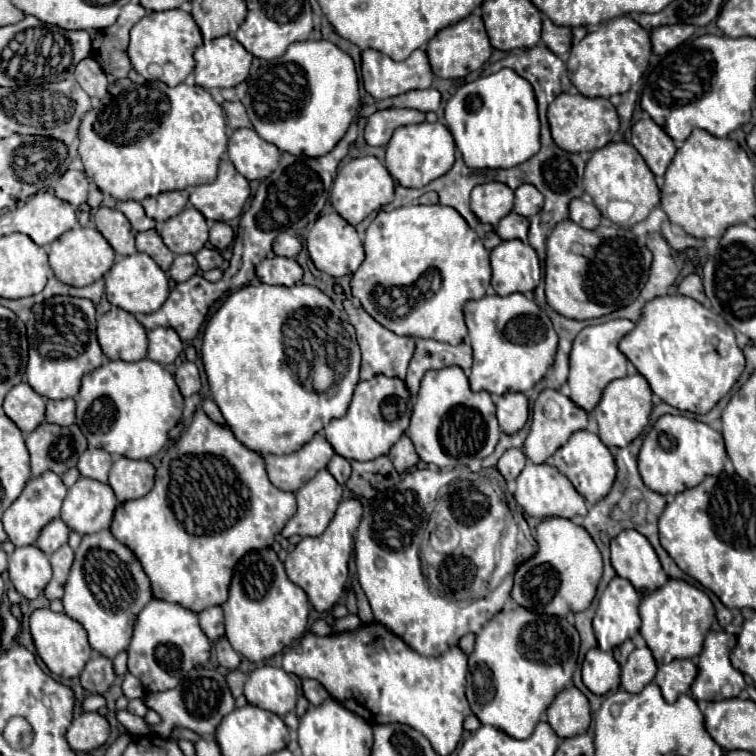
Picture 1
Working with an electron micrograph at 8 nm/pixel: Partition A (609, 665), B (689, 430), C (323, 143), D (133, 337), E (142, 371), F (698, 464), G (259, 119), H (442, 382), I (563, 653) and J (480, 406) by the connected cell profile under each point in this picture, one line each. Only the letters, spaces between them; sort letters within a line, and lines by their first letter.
A
B F
C G
D
E
H J
I

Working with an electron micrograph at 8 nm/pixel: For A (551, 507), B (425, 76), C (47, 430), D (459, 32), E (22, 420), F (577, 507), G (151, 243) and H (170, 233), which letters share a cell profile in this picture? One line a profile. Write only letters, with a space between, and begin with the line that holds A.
A F
B
C
D
E
G
H

